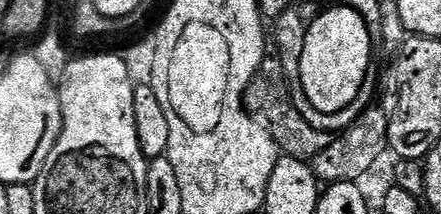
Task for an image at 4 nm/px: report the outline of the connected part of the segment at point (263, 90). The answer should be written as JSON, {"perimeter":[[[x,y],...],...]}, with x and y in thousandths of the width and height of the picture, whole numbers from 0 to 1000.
{"perimeter":[[[605,271],[592,290],[583,346],[565,383],[556,500],[571,542],[594,565],[624,654],[626,682],[633,687],[635,715],[644,729],[705,757],[712,752],[719,720],[728,720],[728,701],[737,701],[753,664],[753,621],[730,617],[701,589],[701,570],[692,570],[692,551],[683,551],[673,495],[664,495],[664,458],[655,439],[642,313],[628,271]]]}

